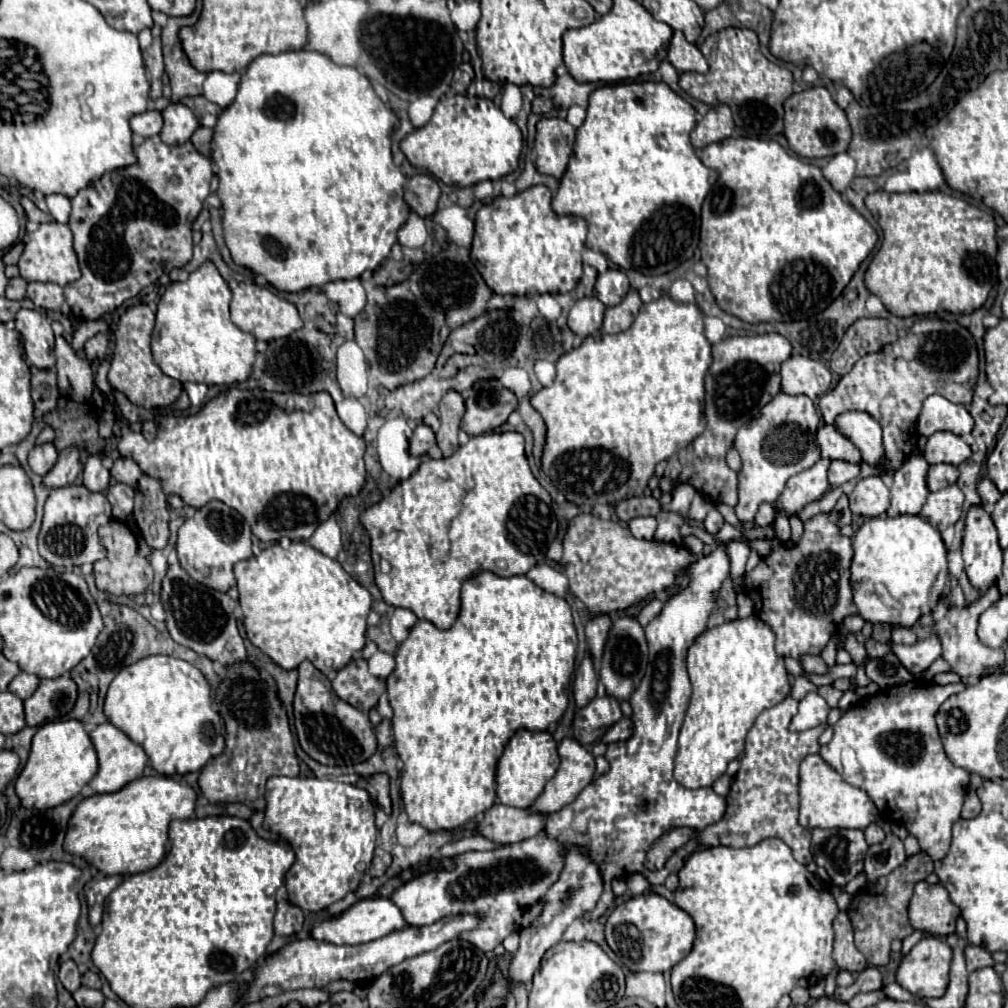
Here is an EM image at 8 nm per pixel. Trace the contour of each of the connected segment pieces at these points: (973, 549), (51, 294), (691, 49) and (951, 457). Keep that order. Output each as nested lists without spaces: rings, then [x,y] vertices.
[[[973,505],[967,511],[963,533],[963,561],[971,585],[987,591],[1001,575],[1003,549],[993,527],[991,513],[983,505]]]
[[[29,283],[27,297],[41,309],[55,311],[65,303],[63,289],[57,283]]]
[[[681,31],[673,33],[667,59],[679,73],[685,73],[685,71],[707,73],[709,71],[709,65],[707,65],[703,53],[699,51],[699,47],[689,43]]]
[[[939,431],[927,439],[923,457],[931,465],[933,463],[959,465],[971,457],[971,447],[959,435],[953,435],[949,431]]]

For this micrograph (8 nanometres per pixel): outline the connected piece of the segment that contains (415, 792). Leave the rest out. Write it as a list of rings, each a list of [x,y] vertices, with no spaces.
[[[481,571],[463,583],[461,613],[451,629],[447,629],[447,631],[437,629],[433,623],[429,623],[425,619],[415,623],[409,637],[399,645],[397,655],[395,655],[397,669],[387,679],[389,703],[393,709],[391,723],[393,723],[393,731],[395,731],[395,749],[403,761],[401,795],[403,795],[403,805],[405,805],[405,813],[409,815],[409,821],[419,823],[429,831],[463,829],[469,819],[474,819],[495,803],[495,767],[504,751],[505,743],[515,735],[517,729],[545,731],[549,727],[549,723],[559,721],[563,717],[567,703],[569,703],[567,691],[571,685],[571,675],[575,671],[575,653],[577,653],[577,633],[575,633],[575,625],[573,625],[573,617],[571,617],[571,609],[569,609],[567,601],[553,593],[543,591],[525,575],[497,577],[491,571]]]

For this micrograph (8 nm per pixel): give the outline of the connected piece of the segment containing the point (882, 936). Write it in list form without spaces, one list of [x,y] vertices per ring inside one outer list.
[[[925,851],[907,857],[907,861],[897,867],[893,873],[877,879],[875,883],[869,883],[861,891],[857,891],[847,907],[847,915],[855,929],[855,947],[865,955],[867,963],[871,967],[881,967],[889,963],[891,955],[891,941],[899,939],[903,941],[913,933],[913,927],[907,917],[909,901],[913,897],[913,887],[917,881],[925,879],[929,873],[933,873],[933,859],[925,855]]]

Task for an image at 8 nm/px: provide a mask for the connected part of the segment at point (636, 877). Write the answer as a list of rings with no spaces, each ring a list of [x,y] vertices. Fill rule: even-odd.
[[[633,873],[633,875],[627,875],[627,887],[633,895],[641,895],[643,891],[649,891],[651,885],[649,881],[641,875],[641,873]]]

